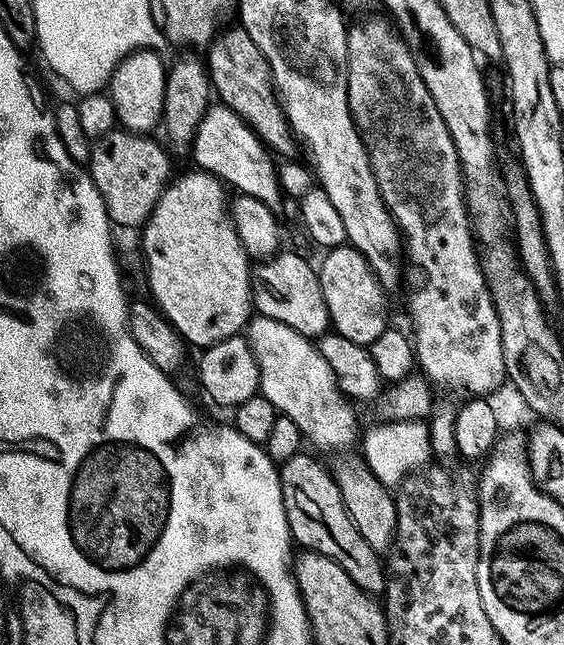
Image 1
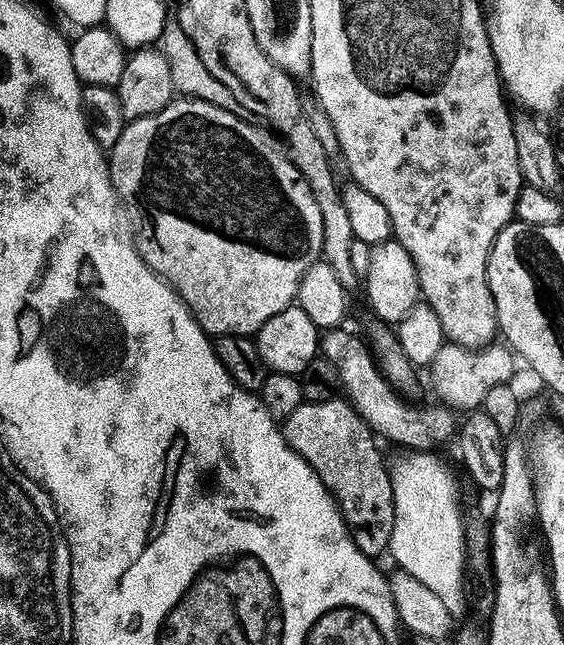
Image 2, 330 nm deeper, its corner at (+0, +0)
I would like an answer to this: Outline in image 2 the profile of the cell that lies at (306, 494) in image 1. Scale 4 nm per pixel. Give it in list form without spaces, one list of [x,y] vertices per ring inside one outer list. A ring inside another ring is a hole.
[[[335,398],[328,401],[308,401],[298,406],[290,418],[282,421],[284,441],[318,474],[324,483],[324,489],[332,493],[336,507],[340,509],[340,517],[348,530],[348,537],[354,542],[363,556],[377,558],[388,552],[388,543],[394,530],[394,496],[392,494],[392,479],[388,476],[386,456],[380,453],[381,445],[372,428],[356,412],[354,405],[347,399]]]

